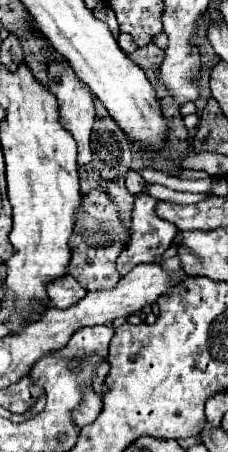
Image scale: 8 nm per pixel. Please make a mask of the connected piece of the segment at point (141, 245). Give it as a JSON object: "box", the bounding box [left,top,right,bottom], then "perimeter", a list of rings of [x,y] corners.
{"box":[116,194,178,276],"perimeter":[[[148,194],[136,196],[132,210],[132,238],[116,262],[120,276],[128,274],[138,264],[154,262],[170,248],[178,228],[156,216],[156,204],[158,200]]]}

